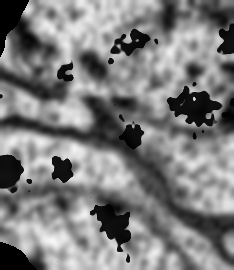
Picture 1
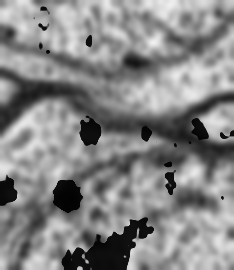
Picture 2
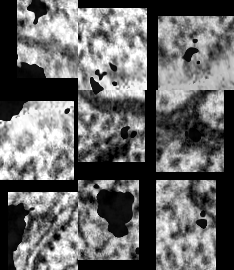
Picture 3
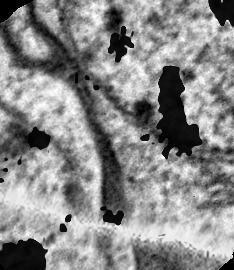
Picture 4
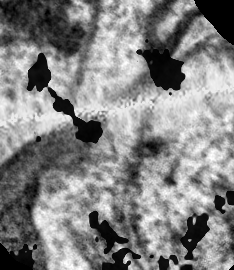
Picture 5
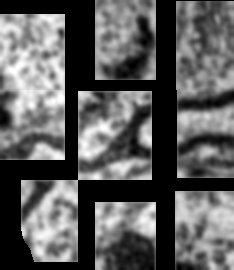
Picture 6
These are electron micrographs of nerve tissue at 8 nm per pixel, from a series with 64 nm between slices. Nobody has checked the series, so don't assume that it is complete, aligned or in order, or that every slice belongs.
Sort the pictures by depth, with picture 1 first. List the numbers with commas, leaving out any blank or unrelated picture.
1, 2, 3, 4, 5, 6

